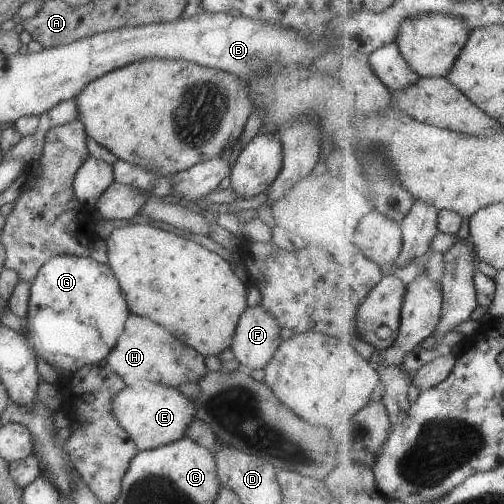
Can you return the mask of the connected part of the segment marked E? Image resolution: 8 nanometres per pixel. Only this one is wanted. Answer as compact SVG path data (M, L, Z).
M146 380L134 386L125 385L113 397L112 413L139 451L154 449L183 438L189 423L196 416L194 401L178 389Z

